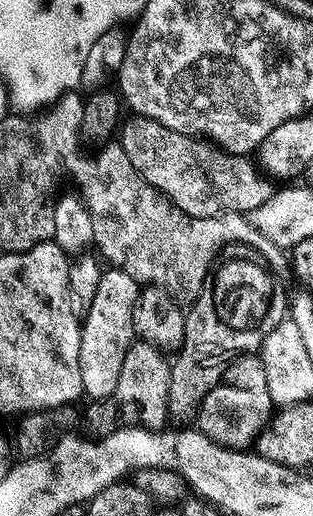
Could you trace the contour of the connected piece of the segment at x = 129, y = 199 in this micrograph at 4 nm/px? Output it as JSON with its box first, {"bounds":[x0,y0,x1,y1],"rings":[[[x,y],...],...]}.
{"bounds":[91,144,255,303],"rings":[[[104,144],[101,159],[99,167],[92,172],[92,179],[102,181],[102,189],[94,189],[94,211],[91,213],[92,217],[98,217],[98,213],[102,213],[98,221],[92,221],[93,244],[96,249],[98,245],[102,252],[101,260],[107,266],[132,275],[139,286],[163,289],[178,303],[198,301],[211,280],[212,270],[219,260],[218,252],[233,241],[244,240],[246,233],[255,232],[250,220],[241,213],[223,213],[221,217],[193,217],[180,211],[138,174],[136,167],[132,167],[132,159],[128,159],[128,155],[122,151],[121,144]]]}

